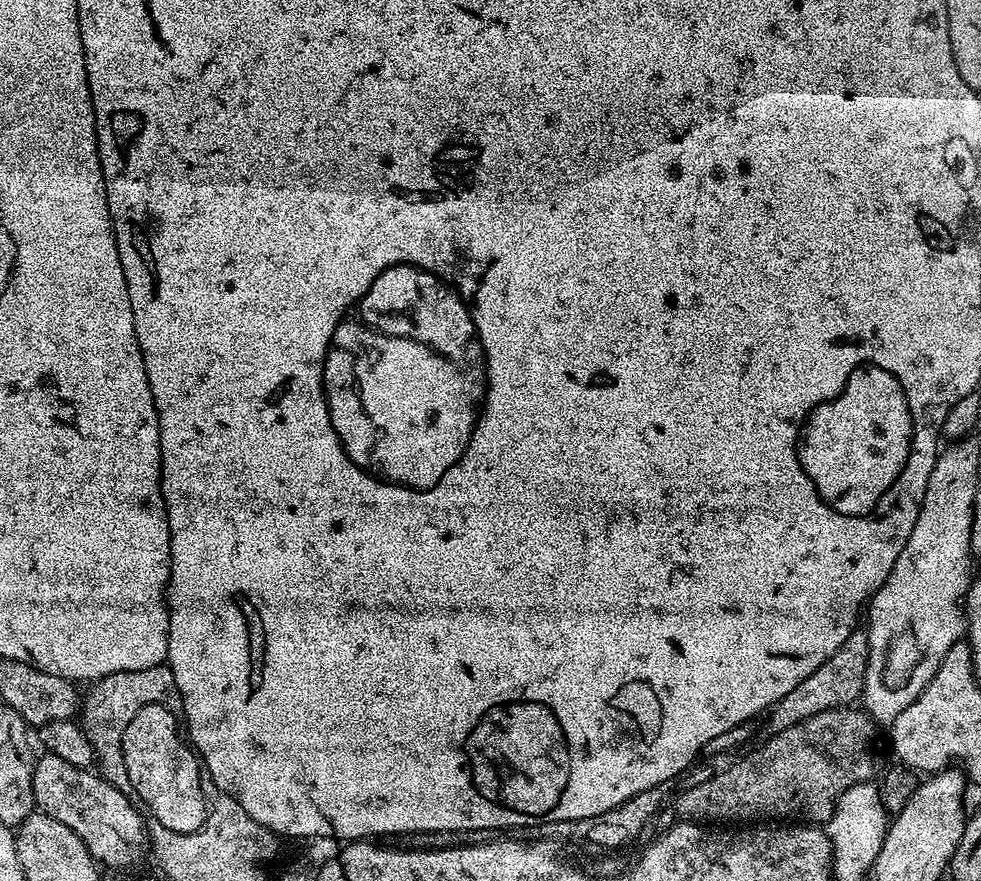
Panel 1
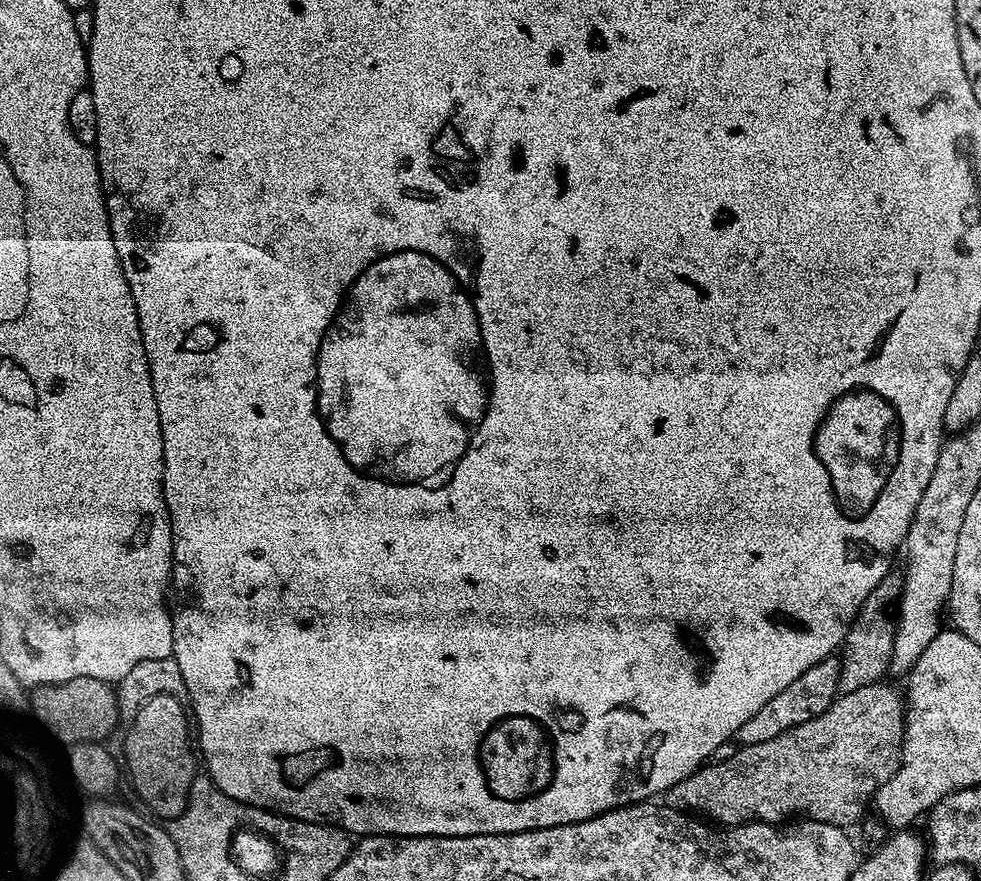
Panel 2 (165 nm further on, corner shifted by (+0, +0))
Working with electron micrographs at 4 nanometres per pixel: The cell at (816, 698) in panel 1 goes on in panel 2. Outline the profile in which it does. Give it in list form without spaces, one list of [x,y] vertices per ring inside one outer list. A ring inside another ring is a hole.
[[[889,570],[882,578],[882,582],[878,582],[874,586],[874,590],[870,590],[870,598],[866,598],[866,602],[858,610],[858,614],[852,619],[848,626],[848,635],[845,636],[842,645],[842,659],[840,660],[840,683],[839,691],[841,693],[853,692],[859,688],[865,688],[871,684],[883,681],[885,679],[884,671],[887,673],[892,667],[892,651],[894,650],[894,620],[890,615],[888,617],[888,608],[895,609],[897,607],[900,592],[904,588],[904,577],[899,571]]]

